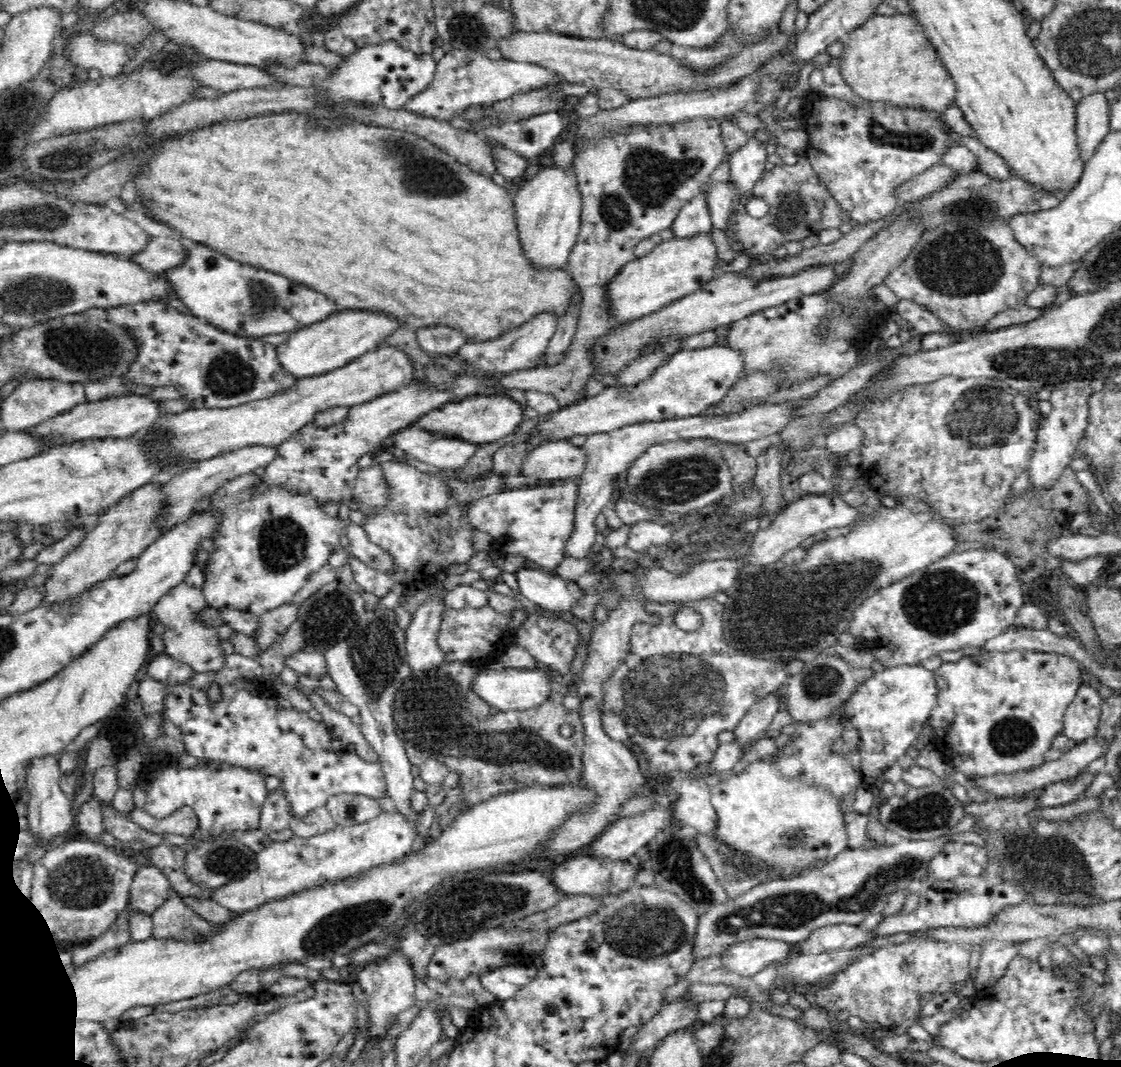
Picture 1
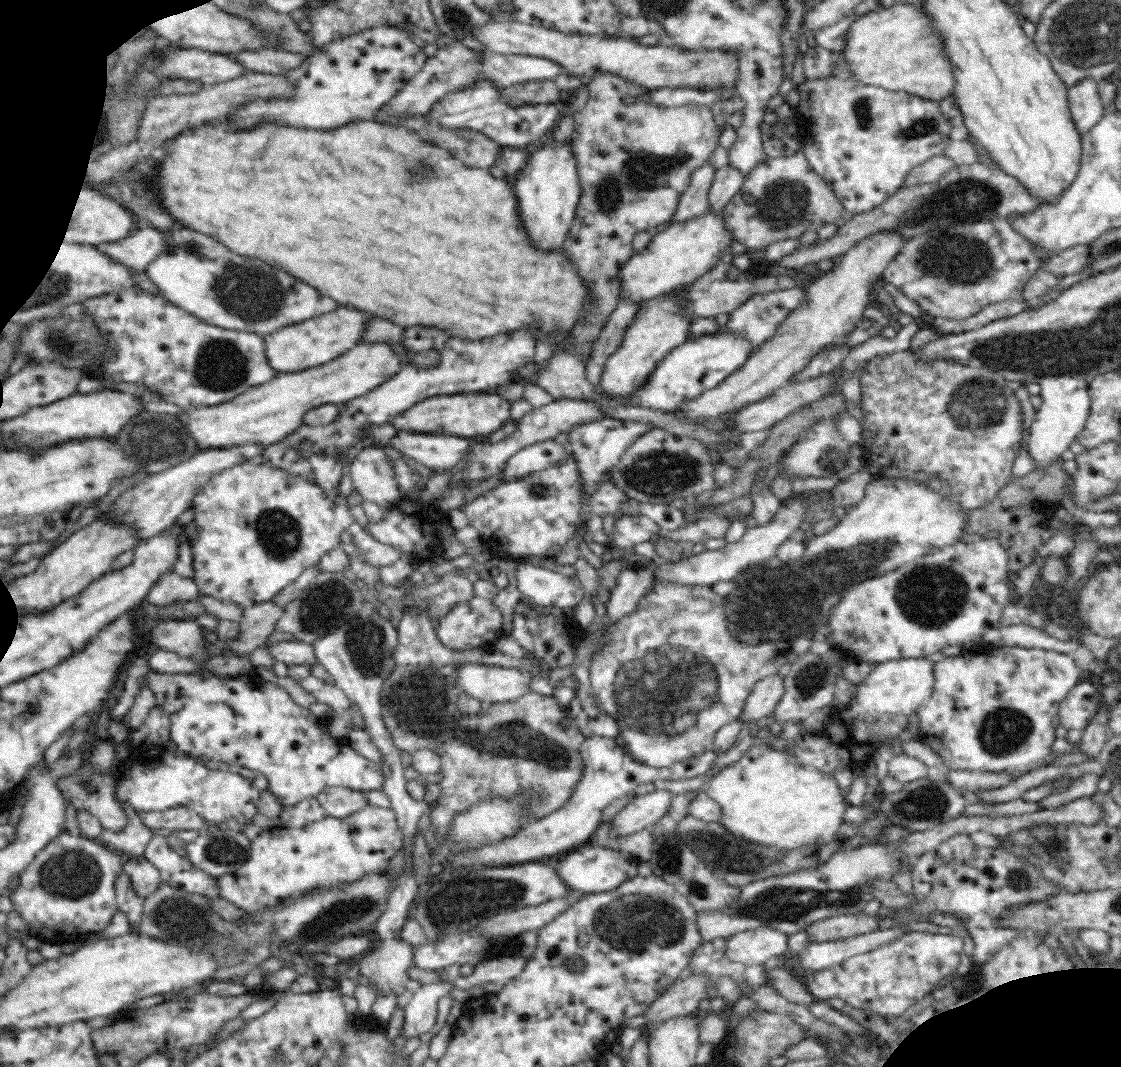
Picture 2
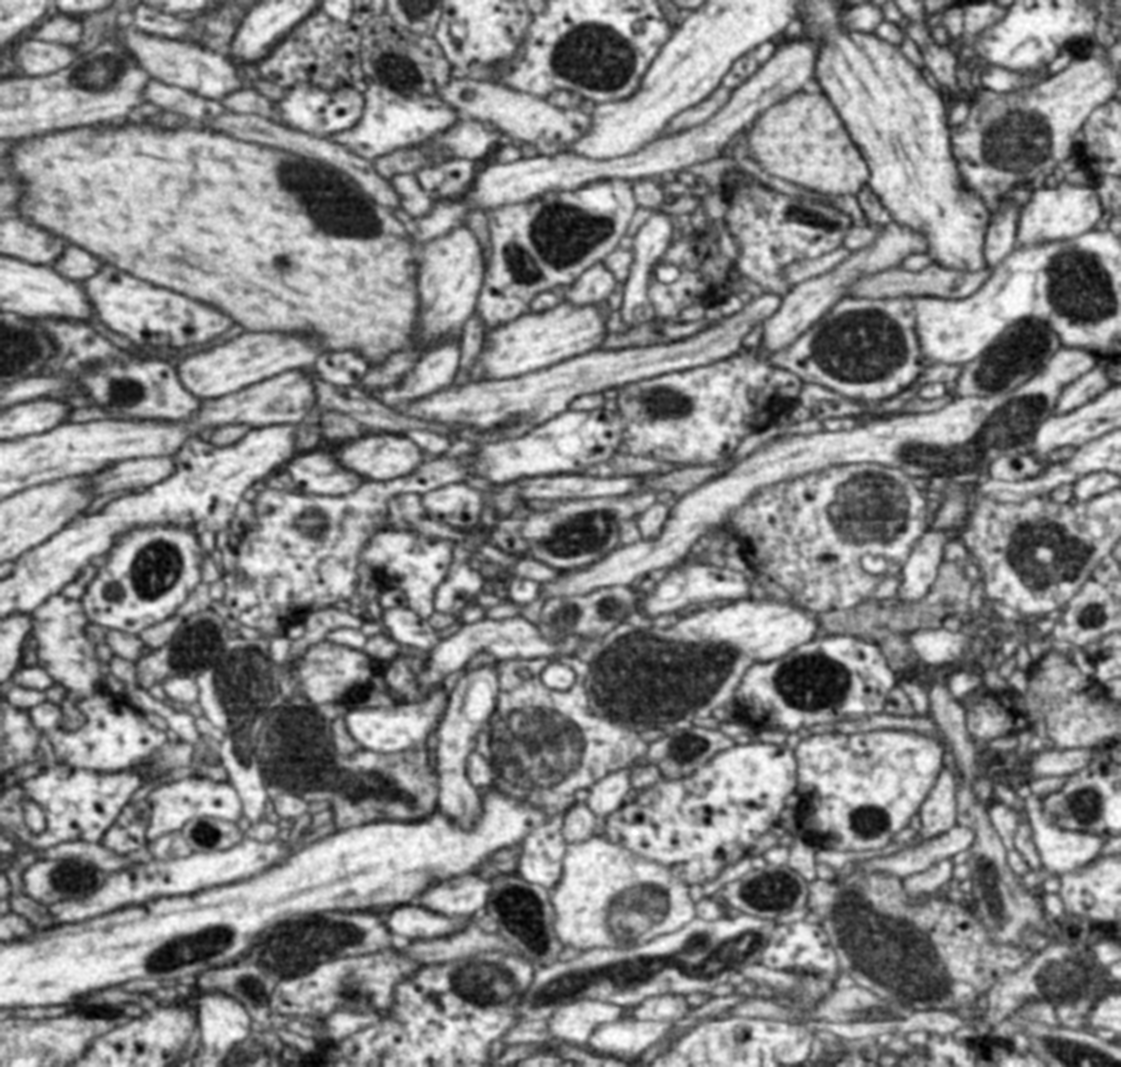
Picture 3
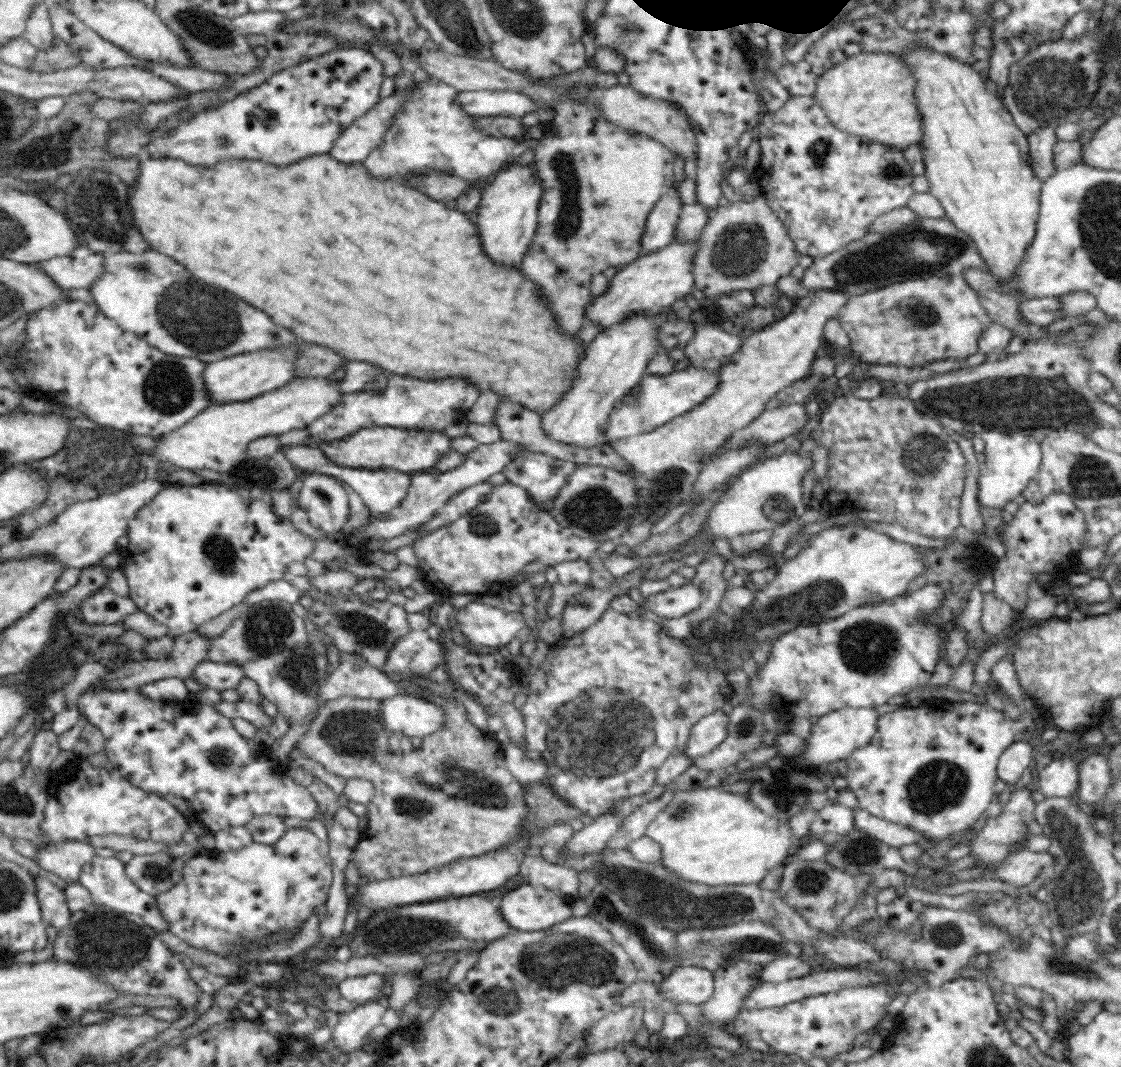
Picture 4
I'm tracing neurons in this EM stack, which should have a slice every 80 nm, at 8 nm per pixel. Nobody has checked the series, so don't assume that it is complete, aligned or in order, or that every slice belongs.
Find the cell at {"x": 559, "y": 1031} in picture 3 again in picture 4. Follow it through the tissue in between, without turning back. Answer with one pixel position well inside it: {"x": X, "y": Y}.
{"x": 693, "y": 985}

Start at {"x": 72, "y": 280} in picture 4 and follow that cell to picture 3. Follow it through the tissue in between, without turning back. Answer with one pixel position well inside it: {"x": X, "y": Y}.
{"x": 76, "y": 265}

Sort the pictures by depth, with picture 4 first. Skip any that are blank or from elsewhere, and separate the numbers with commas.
4, 2, 1, 3

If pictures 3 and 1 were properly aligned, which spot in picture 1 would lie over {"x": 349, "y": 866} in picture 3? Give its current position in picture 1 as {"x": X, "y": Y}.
{"x": 498, "y": 828}

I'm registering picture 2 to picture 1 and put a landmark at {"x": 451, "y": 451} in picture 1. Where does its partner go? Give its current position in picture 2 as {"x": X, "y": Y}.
{"x": 444, "y": 443}

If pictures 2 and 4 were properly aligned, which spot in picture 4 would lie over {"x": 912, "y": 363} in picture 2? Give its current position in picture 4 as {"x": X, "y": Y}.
{"x": 860, "y": 413}

